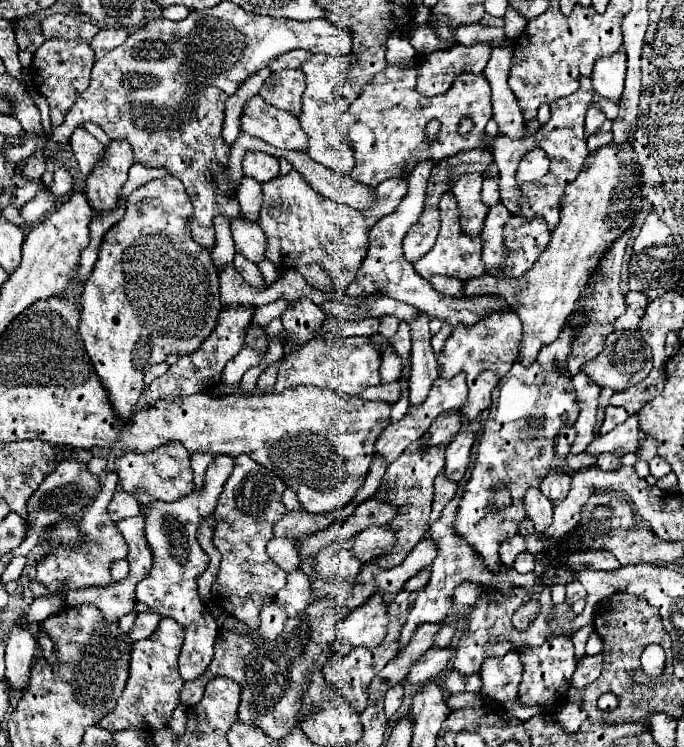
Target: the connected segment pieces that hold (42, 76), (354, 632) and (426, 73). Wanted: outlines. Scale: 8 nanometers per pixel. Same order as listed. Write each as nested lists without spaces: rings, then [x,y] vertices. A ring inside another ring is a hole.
[[[48,39],[36,53],[34,53],[34,63],[30,67],[32,71],[32,83],[36,89],[48,99],[50,105],[50,119],[52,125],[60,125],[64,121],[64,115],[68,113],[70,105],[76,101],[76,93],[84,93],[90,83],[90,71],[94,65],[94,51],[90,45],[82,39]]]
[[[376,591],[360,607],[350,611],[350,615],[342,621],[340,635],[352,647],[378,647],[386,637],[386,607],[382,593]]]
[[[456,45],[450,51],[436,51],[430,53],[420,65],[418,65],[418,93],[430,97],[444,93],[454,79],[462,71],[470,71],[474,75],[480,75],[490,59],[490,47],[488,45]]]

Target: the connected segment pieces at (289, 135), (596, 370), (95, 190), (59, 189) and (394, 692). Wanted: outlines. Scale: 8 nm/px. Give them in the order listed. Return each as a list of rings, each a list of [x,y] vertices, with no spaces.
[[[260,95],[246,103],[240,129],[278,149],[302,151],[308,145],[308,135],[302,131],[300,121],[292,113],[264,103]]]
[[[614,331],[606,339],[604,347],[606,349],[602,351],[602,355],[598,355],[582,369],[598,385],[610,387],[614,391],[624,391],[626,387],[632,387],[646,379],[648,373],[652,371],[652,351],[650,347],[646,347],[646,343],[642,343],[642,335],[638,335],[638,331]]]
[[[114,139],[110,145],[106,145],[102,159],[86,179],[86,195],[96,213],[114,209],[132,165],[134,159],[130,143],[124,143],[124,139]]]
[[[58,169],[58,171],[54,173],[54,181],[52,181],[52,185],[50,185],[50,191],[54,191],[54,195],[62,197],[62,195],[66,195],[70,189],[72,189],[72,179],[70,179],[68,171],[66,171],[66,169]]]
[[[396,685],[394,689],[390,689],[388,693],[386,693],[386,707],[384,707],[384,713],[386,713],[386,717],[388,719],[392,719],[392,715],[400,709],[400,705],[402,705],[402,695],[404,695],[404,689],[402,689],[402,685]]]

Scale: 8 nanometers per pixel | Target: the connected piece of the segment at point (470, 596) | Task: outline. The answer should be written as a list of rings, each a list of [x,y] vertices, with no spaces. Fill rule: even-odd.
[[[464,583],[456,589],[454,593],[454,603],[464,603],[464,605],[476,605],[482,595],[482,585],[474,583]]]

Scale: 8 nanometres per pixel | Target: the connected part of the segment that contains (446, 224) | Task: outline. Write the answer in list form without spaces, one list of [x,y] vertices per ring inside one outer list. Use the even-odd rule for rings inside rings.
[[[446,193],[442,197],[440,219],[442,219],[440,235],[438,235],[434,247],[422,259],[418,259],[414,263],[416,273],[424,279],[430,279],[432,275],[448,275],[448,277],[456,277],[460,281],[468,281],[468,279],[484,275],[486,265],[482,263],[482,241],[466,239],[466,235],[462,235],[462,229],[458,227],[458,203],[456,203],[454,195],[450,195],[450,193]]]

